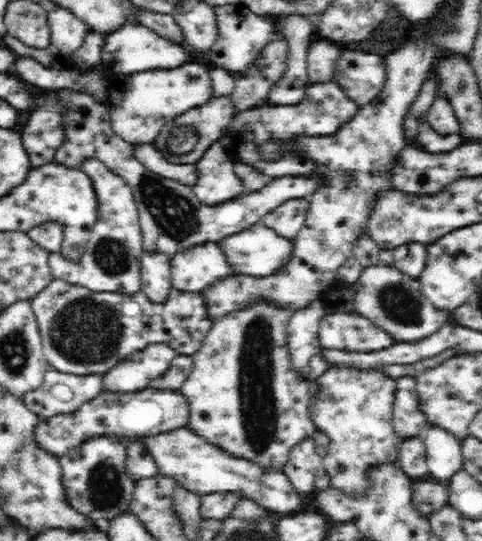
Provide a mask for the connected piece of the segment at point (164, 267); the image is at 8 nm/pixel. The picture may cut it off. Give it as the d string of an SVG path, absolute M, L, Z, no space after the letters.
M144 252L140 264L141 291L154 303L168 301L173 290L170 259L160 253Z

